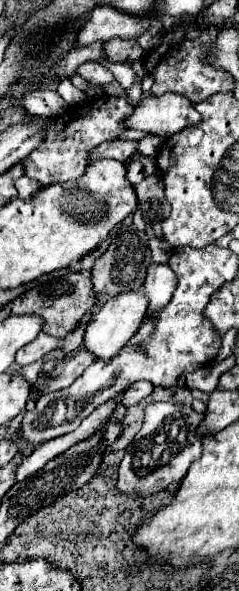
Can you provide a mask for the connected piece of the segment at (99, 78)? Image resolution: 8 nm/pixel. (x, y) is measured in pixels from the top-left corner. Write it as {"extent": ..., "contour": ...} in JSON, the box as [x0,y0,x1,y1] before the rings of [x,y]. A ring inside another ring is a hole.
{"extent":[76,61,114,85],"contour":[[[88,61],[88,63],[80,65],[76,73],[82,75],[92,85],[110,85],[114,81],[114,75],[104,65],[94,63],[94,61]]]}

